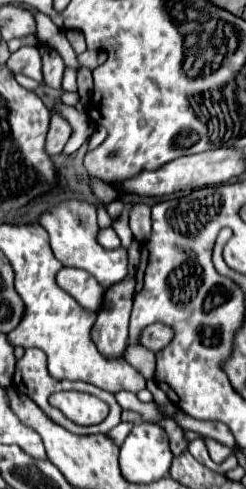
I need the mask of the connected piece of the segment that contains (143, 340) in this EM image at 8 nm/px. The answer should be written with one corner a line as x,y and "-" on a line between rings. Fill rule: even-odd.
150,324
144,328
144,332
140,336
140,344
146,346
148,350
156,352
156,350
162,350
164,346
168,346
168,342
172,340
172,334
174,334
174,330
164,324

